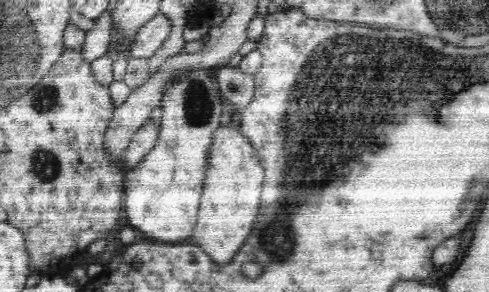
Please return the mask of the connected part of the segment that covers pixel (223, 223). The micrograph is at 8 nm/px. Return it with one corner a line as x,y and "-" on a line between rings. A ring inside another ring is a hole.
236,118
226,127
216,129
207,159
206,185
202,191
198,225
192,233
192,241
198,243
216,263
232,261
250,235
250,227
258,215
264,169
256,167
258,159
254,157
254,146
240,133

